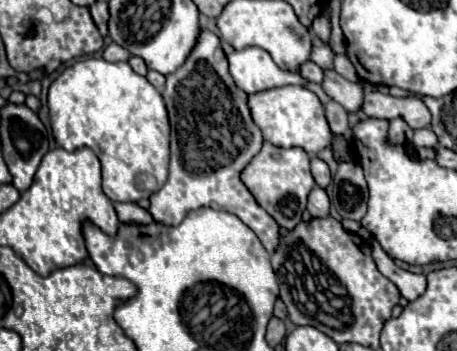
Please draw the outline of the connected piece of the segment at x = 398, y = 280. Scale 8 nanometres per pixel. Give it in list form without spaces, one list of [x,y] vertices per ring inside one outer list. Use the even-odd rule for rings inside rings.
[[[374,240],[372,242],[372,256],[376,260],[376,266],[378,270],[390,280],[396,284],[396,288],[400,290],[400,294],[412,302],[416,298],[420,298],[424,292],[426,292],[426,276],[422,274],[412,274],[412,272],[406,272],[402,268],[398,268],[390,256],[386,256],[386,252],[382,250],[382,246]]]

